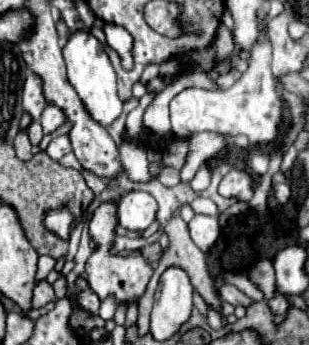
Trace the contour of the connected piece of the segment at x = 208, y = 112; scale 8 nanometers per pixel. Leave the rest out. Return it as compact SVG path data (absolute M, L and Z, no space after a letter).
M266 19L258 23L260 35L252 47L246 73L230 89L184 89L170 101L172 133L178 137L190 137L198 131L212 131L224 135L246 135L252 145L270 145L278 137L282 123L282 99L276 91L274 75L270 71L272 45L266 37Z

